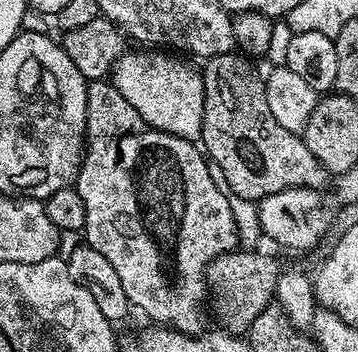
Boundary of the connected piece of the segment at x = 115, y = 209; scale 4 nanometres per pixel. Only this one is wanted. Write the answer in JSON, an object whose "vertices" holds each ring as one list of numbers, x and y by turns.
{"vertices":[[112,80,89,81,86,92,86,128,88,129,86,149,80,163,80,175,76,177,74,189,78,192,78,196,82,196,82,204,85,205,86,224,82,234,87,245,92,246,98,252,102,252,102,256,106,256,106,260,110,260,114,272,118,272,118,281,122,283,122,288,126,292,129,307,136,309,137,306,146,317,152,318,148,320,167,326,169,330,177,330,179,334,203,335,205,333,204,321,207,320,208,316,210,318,209,311,208,314,204,311,204,297,207,299,210,294,205,270,216,257,220,257,228,251,235,251,238,246,233,199,222,189,209,159,205,157,201,147,193,139,161,133,144,122,142,116,138,114,137,108,134,108,133,104,130,104,130,101,122,96]]}

